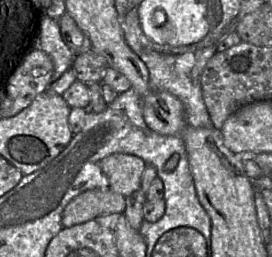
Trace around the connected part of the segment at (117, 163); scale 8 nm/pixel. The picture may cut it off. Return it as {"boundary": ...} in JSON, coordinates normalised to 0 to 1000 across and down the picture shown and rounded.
{"boundary":[[[419,595],[371,626],[371,658],[401,700],[401,735],[456,767],[511,739],[537,646],[522,615],[463,595]]]}

